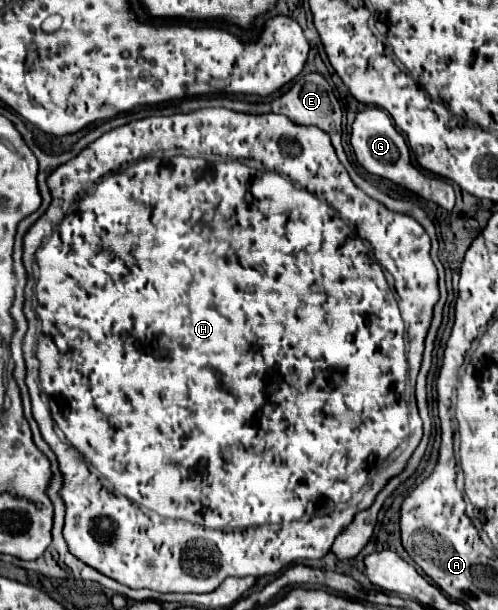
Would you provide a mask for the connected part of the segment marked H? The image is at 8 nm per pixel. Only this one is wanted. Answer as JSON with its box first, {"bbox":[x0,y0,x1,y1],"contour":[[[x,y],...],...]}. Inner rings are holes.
{"bbox":[23,108,439,594],"contour":[[[201,108],[201,110],[193,110],[193,112],[187,112],[187,114],[171,114],[171,116],[151,116],[151,118],[143,118],[143,120],[133,120],[133,122],[129,122],[129,124],[125,124],[125,126],[119,126],[119,128],[113,128],[113,130],[109,130],[109,132],[105,132],[105,134],[103,134],[103,136],[101,136],[101,138],[97,138],[97,140],[95,140],[95,142],[91,142],[91,144],[89,144],[89,146],[87,146],[87,148],[83,148],[83,150],[81,150],[81,152],[79,152],[79,154],[77,154],[77,156],[75,156],[75,158],[73,158],[73,160],[69,160],[69,162],[65,162],[65,164],[61,164],[61,166],[59,166],[59,168],[57,168],[57,170],[53,170],[53,176],[49,176],[49,190],[51,190],[51,196],[53,196],[53,200],[51,200],[51,206],[49,206],[49,208],[47,208],[47,212],[45,212],[45,214],[43,214],[43,216],[41,216],[41,218],[39,218],[39,220],[37,220],[37,222],[35,222],[35,224],[33,224],[33,226],[31,226],[31,228],[29,228],[29,230],[27,230],[27,234],[25,234],[25,236],[23,236],[23,264],[25,264],[25,270],[26,270],[26,271],[27,271],[27,272],[29,272],[29,279],[28,279],[28,282],[27,282],[27,285],[26,285],[26,286],[25,286],[25,304],[24,304],[24,306],[23,306],[23,308],[25,308],[25,310],[23,310],[23,314],[25,314],[25,318],[27,318],[27,324],[29,324],[29,328],[27,328],[27,334],[25,334],[25,338],[23,338],[23,356],[25,356],[25,366],[27,366],[27,376],[25,376],[25,384],[27,384],[27,388],[29,388],[29,396],[31,396],[31,410],[33,410],[33,418],[35,418],[35,422],[37,422],[37,424],[39,424],[39,432],[41,432],[41,436],[43,436],[43,440],[45,440],[45,442],[47,442],[47,444],[49,444],[49,446],[51,446],[51,450],[53,450],[53,452],[55,452],[55,456],[57,456],[57,462],[59,462],[59,470],[61,470],[61,474],[63,474],[63,486],[61,486],[61,490],[59,490],[59,496],[61,496],[61,500],[63,500],[63,504],[65,504],[65,526],[63,526],[63,536],[65,536],[65,542],[67,542],[67,544],[69,544],[69,552],[73,552],[73,556],[77,556],[77,558],[79,558],[79,560],[81,560],[81,562],[85,562],[85,564],[89,564],[89,566],[91,566],[91,568],[95,568],[95,570],[97,570],[97,572],[101,572],[101,574],[105,574],[105,576],[109,576],[109,578],[113,578],[113,580],[117,580],[117,582],[121,582],[121,584],[125,584],[125,586],[129,586],[129,588],[149,588],[149,590],[157,590],[157,592],[193,592],[193,594],[205,594],[205,592],[213,592],[213,590],[217,590],[217,588],[219,588],[219,586],[221,586],[221,582],[223,582],[223,580],[225,580],[225,578],[229,578],[229,576],[239,576],[239,578],[241,578],[241,576],[255,576],[255,578],[259,578],[259,576],[265,576],[265,574],[277,574],[277,572],[279,572],[279,570],[281,570],[281,568],[285,568],[285,566],[287,566],[287,564],[291,564],[291,562],[295,562],[295,560],[319,560],[319,558],[323,558],[323,556],[325,556],[325,554],[327,554],[327,552],[329,552],[329,550],[331,550],[331,546],[333,546],[333,542],[335,542],[335,538],[337,538],[337,536],[339,536],[339,534],[341,534],[341,532],[343,532],[343,530],[345,530],[345,528],[347,528],[347,526],[349,526],[349,524],[351,524],[351,522],[353,522],[353,516],[355,516],[355,514],[357,514],[357,512],[361,512],[361,510],[365,510],[365,508],[369,508],[369,506],[371,506],[371,504],[373,504],[373,500],[375,500],[375,496],[377,496],[377,492],[381,492],[381,488],[383,488],[383,486],[385,486],[385,484],[387,484],[387,482],[389,482],[389,480],[391,480],[391,478],[393,478],[393,476],[397,476],[397,474],[401,474],[401,472],[403,472],[403,470],[405,470],[405,466],[407,466],[407,462],[409,462],[409,456],[412,456],[412,454],[413,454],[413,452],[414,452],[414,450],[415,450],[415,449],[416,449],[416,447],[417,447],[417,446],[418,446],[418,444],[419,444],[419,443],[420,443],[420,440],[421,440],[421,437],[422,437],[422,435],[423,435],[423,429],[422,429],[422,428],[423,428],[423,427],[422,427],[422,426],[423,426],[423,423],[422,423],[422,420],[421,420],[421,418],[420,418],[420,416],[419,416],[419,412],[418,412],[418,408],[417,408],[417,404],[416,404],[416,399],[415,399],[415,394],[414,394],[414,392],[415,392],[415,385],[416,385],[416,378],[417,378],[417,375],[418,375],[418,372],[419,372],[419,370],[420,370],[420,367],[421,367],[421,363],[422,363],[422,358],[423,358],[423,352],[424,352],[424,348],[425,348],[425,345],[424,345],[424,341],[425,341],[425,338],[426,338],[426,336],[427,336],[427,332],[429,332],[429,326],[431,326],[431,320],[433,320],[433,306],[435,306],[435,304],[437,304],[437,300],[439,300],[439,284],[437,284],[437,268],[435,268],[435,264],[433,264],[433,260],[431,260],[431,256],[429,256],[429,250],[431,250],[431,240],[429,240],[429,236],[427,236],[427,232],[425,232],[425,230],[423,230],[423,226],[421,226],[421,224],[419,224],[419,222],[417,222],[417,220],[415,220],[415,218],[411,218],[411,216],[407,216],[407,214],[401,214],[401,212],[393,212],[393,210],[389,210],[389,208],[387,208],[387,206],[385,206],[385,204],[381,204],[381,202],[379,202],[379,200],[373,200],[373,198],[371,198],[371,196],[367,196],[367,194],[365,194],[365,192],[363,192],[363,190],[359,190],[359,188],[357,188],[357,186],[355,186],[355,184],[353,184],[353,180],[351,180],[351,178],[349,178],[349,174],[347,174],[347,170],[345,170],[345,168],[343,168],[343,166],[341,166],[341,164],[339,164],[339,160],[337,160],[337,154],[335,154],[335,148],[333,148],[333,146],[331,146],[331,140],[329,140],[329,134],[325,134],[325,132],[323,132],[323,130],[321,130],[321,128],[317,128],[317,126],[299,126],[299,124],[295,124],[295,122],[293,122],[293,120],[289,120],[289,118],[287,118],[287,116],[283,116],[283,114],[273,114],[273,112],[269,112],[269,114],[243,114],[243,112],[233,112],[233,110],[227,110],[227,108]],[[171,152],[183,152],[183,154],[185,154],[185,156],[157,156],[157,154],[171,154]],[[359,232],[365,232],[365,240],[363,240],[363,238],[361,238],[361,236],[359,236]],[[33,254],[35,254],[35,260],[37,260],[37,266],[39,266],[39,278],[37,278],[37,284],[36,284],[36,279],[34,279],[34,277],[33,277],[33,274],[31,274],[31,266],[33,266]],[[381,268],[385,268],[385,270],[389,270],[389,272],[391,272],[391,276],[393,276],[393,278],[395,278],[395,290],[397,290],[397,294],[399,294],[399,298],[401,298],[401,300],[399,300],[399,308],[401,308],[401,314],[403,314],[403,318],[405,318],[405,322],[407,322],[407,326],[409,326],[409,328],[408,328],[408,340],[409,340],[409,348],[410,348],[410,350],[409,350],[409,353],[407,353],[407,352],[406,352],[406,346],[405,346],[405,340],[403,340],[403,336],[405,336],[405,335],[406,335],[406,333],[405,333],[405,329],[406,329],[406,328],[405,328],[405,324],[403,324],[403,318],[401,318],[401,314],[399,314],[399,310],[397,310],[397,300],[395,300],[395,297],[397,297],[397,296],[396,296],[396,292],[395,292],[395,290],[394,290],[394,289],[393,289],[393,288],[390,288],[390,286],[389,286],[389,284],[387,284],[387,278],[385,278],[385,274],[383,274],[383,272],[381,272]],[[34,291],[35,291],[35,298],[37,298],[37,308],[35,308],[35,306],[31,306],[31,298],[33,298],[33,296],[34,296]],[[51,416],[53,416],[53,420],[55,420],[55,424],[57,424],[57,428],[59,428],[59,430],[61,430],[61,432],[63,432],[63,434],[65,434],[65,438],[67,438],[67,440],[69,440],[69,444],[71,444],[71,446],[73,446],[73,448],[75,448],[75,450],[71,450],[71,448],[69,448],[69,444],[65,444],[65,442],[61,442],[61,440],[59,440],[59,438],[57,438],[57,434],[55,434],[55,430],[53,430],[53,422],[51,422]],[[405,438],[407,438],[407,442],[406,442],[406,443],[405,443],[405,446],[403,446],[403,450],[401,450],[401,452],[399,452],[399,450],[397,450],[397,452],[395,452],[395,454],[393,454],[393,456],[389,456],[389,454],[391,454],[391,452],[393,452],[393,450],[395,450],[395,448],[397,448],[397,444],[401,444],[401,442],[403,442],[403,440],[405,440]],[[359,490],[361,490],[361,500],[357,500],[357,502],[353,502],[353,504],[349,504],[349,502],[351,502],[351,498],[353,498],[353,496],[355,496],[355,494],[357,494],[357,492],[359,492]]]}

